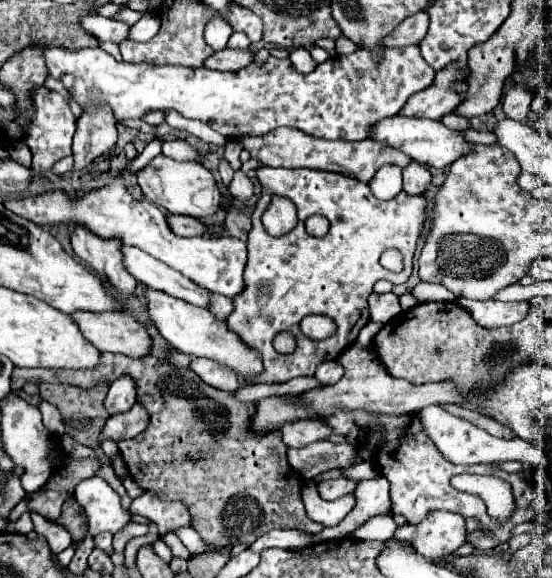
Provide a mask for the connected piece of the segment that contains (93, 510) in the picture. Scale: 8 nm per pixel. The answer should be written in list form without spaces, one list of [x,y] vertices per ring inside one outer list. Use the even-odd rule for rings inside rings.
[[[99,476],[79,482],[73,496],[85,510],[88,531],[94,536],[101,532],[115,534],[131,520],[131,514],[121,508],[119,494]]]

